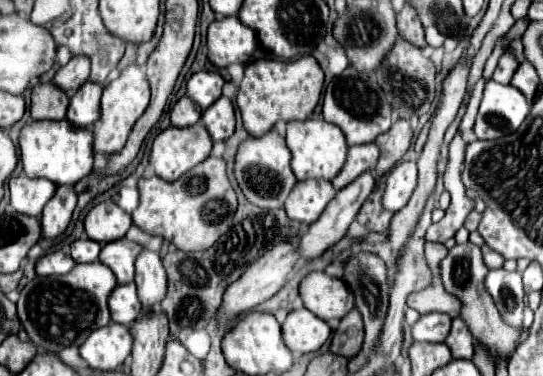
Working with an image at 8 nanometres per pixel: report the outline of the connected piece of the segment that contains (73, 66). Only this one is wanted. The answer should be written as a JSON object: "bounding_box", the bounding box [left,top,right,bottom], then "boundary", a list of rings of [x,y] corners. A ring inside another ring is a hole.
{"bounding_box":[54,58,90,94],"boundary":[[[72,58],[66,66],[58,68],[54,76],[54,84],[60,86],[66,94],[74,94],[90,76],[90,58]]]}

